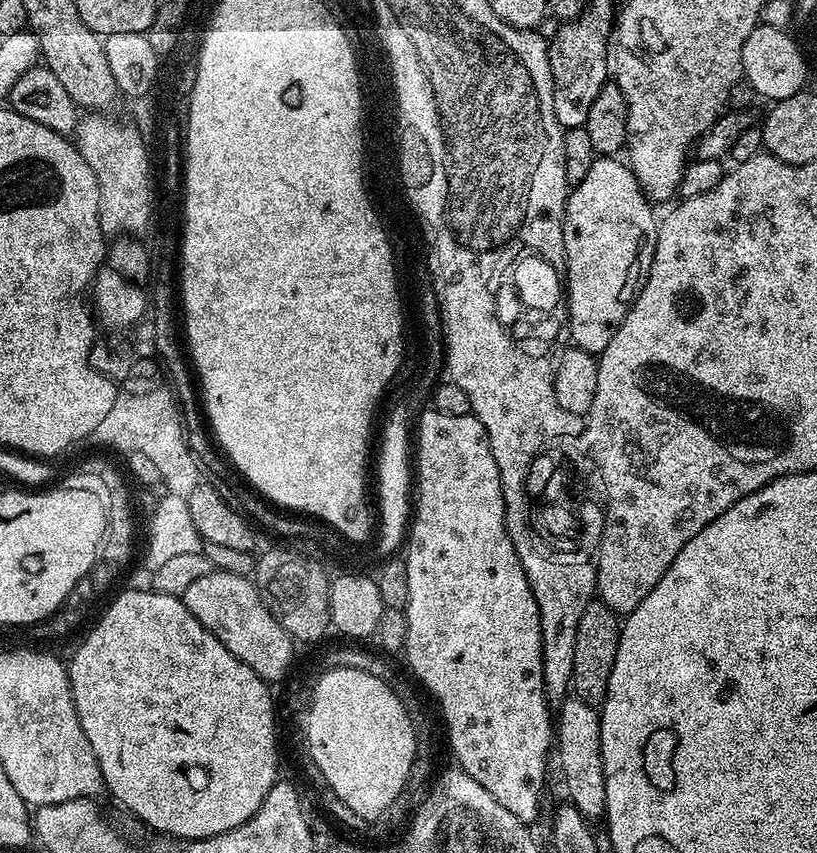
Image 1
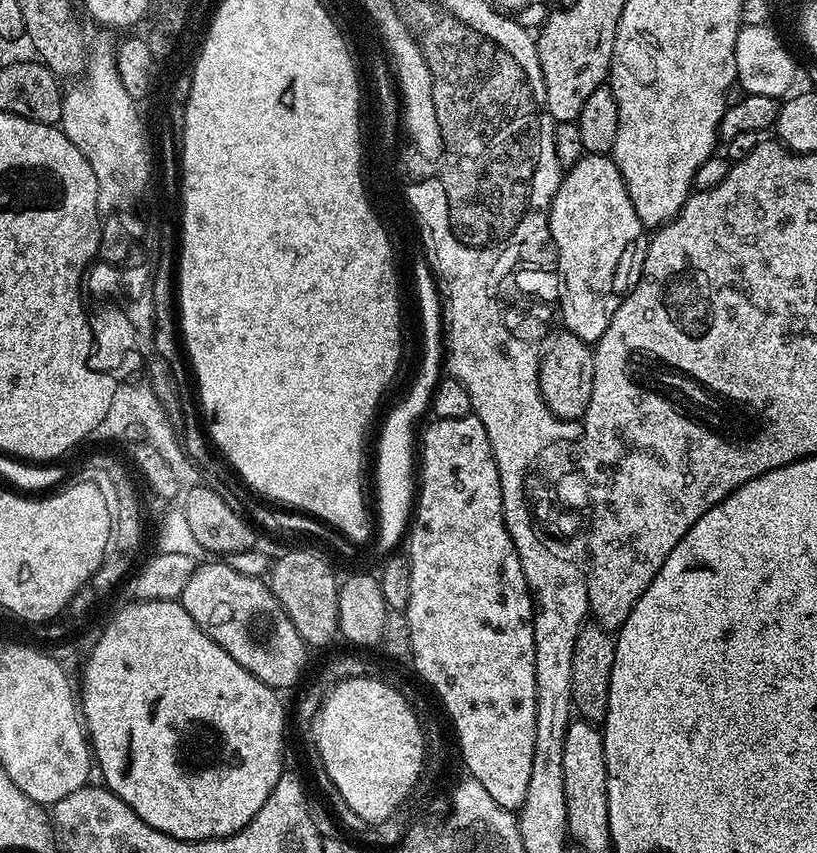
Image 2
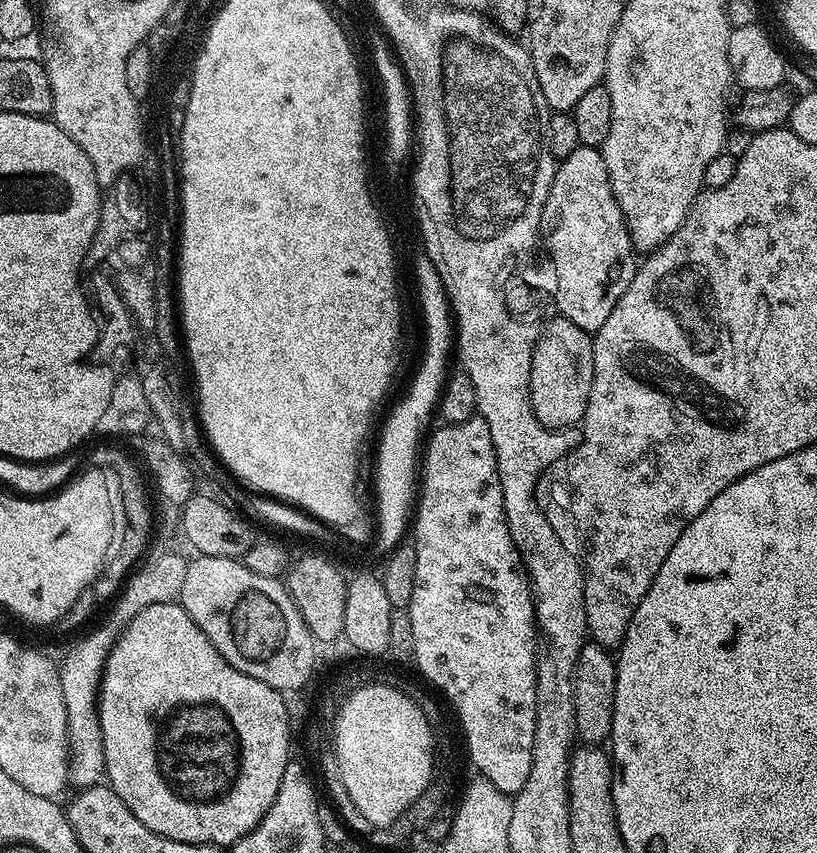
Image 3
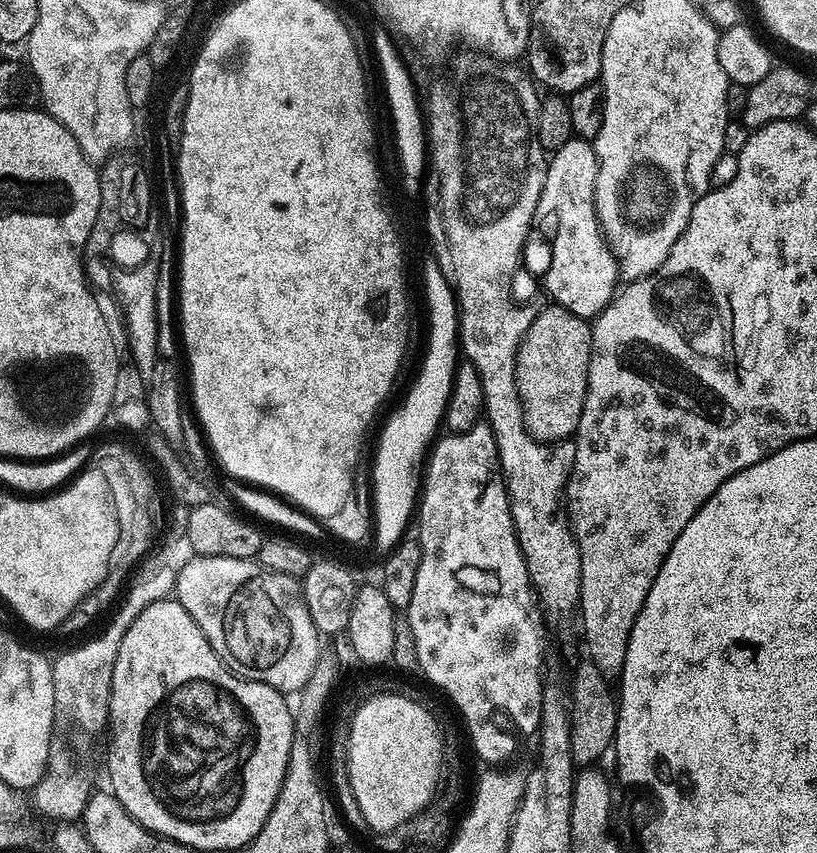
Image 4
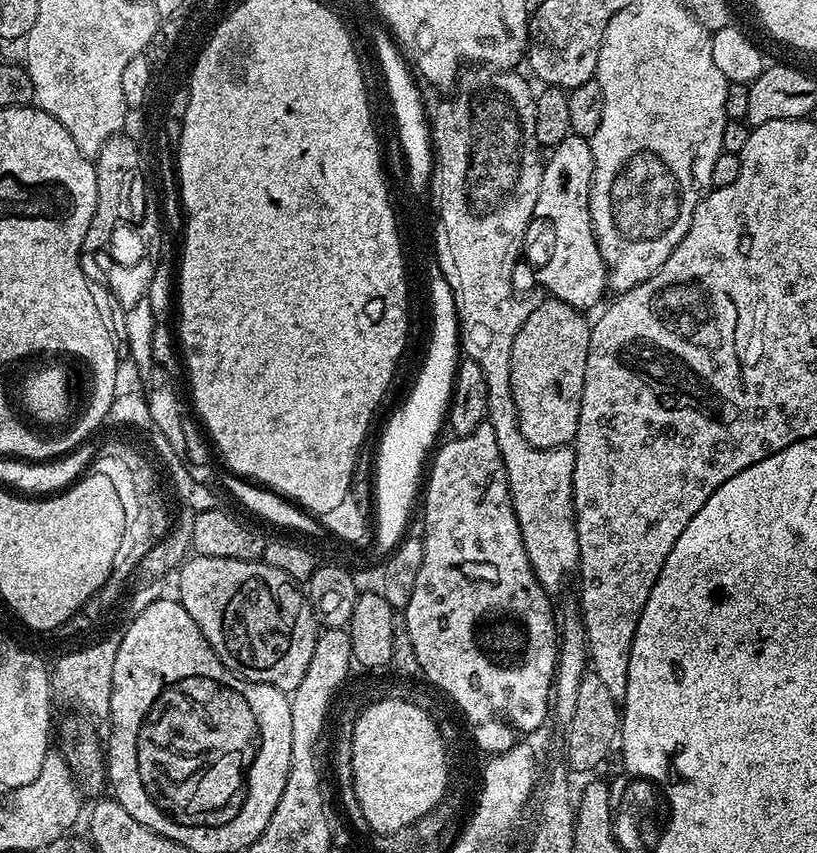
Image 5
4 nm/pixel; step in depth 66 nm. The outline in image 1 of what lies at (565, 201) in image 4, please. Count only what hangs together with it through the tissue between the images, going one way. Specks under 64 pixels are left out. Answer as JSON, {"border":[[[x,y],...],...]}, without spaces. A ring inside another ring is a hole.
{"border":[[[600,156],[593,159],[586,176],[571,185],[568,200],[564,204],[564,272],[566,273],[567,331],[572,332],[571,343],[575,347],[599,354],[610,346],[610,338],[626,318],[629,301],[620,300],[628,284],[641,283],[646,265],[652,258],[652,247],[656,244],[658,216],[652,213],[653,205],[631,167],[623,159]]]}

